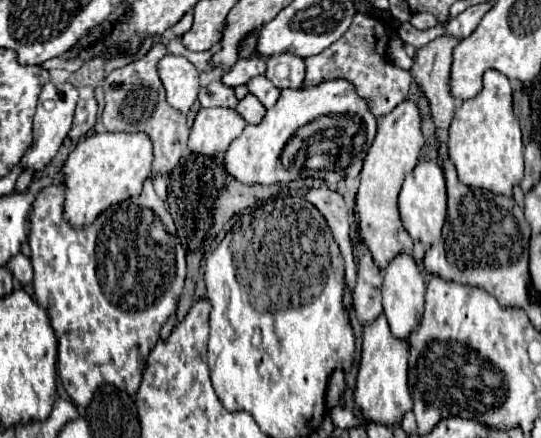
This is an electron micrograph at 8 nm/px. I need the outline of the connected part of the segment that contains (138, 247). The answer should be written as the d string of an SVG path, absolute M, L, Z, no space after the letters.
M148 179L144 187L146 189L140 197L126 199L124 203L106 209L84 227L74 227L64 217L64 185L44 189L34 203L34 211L30 213L32 225L28 245L32 249L34 299L50 315L52 327L58 335L58 375L70 399L80 407L90 403L92 393L102 383L128 391L132 379L130 395L138 391L142 381L142 365L160 339L164 321L176 313L178 297L184 289L186 251L180 245L174 221L164 201L158 199L152 189L152 181Z

